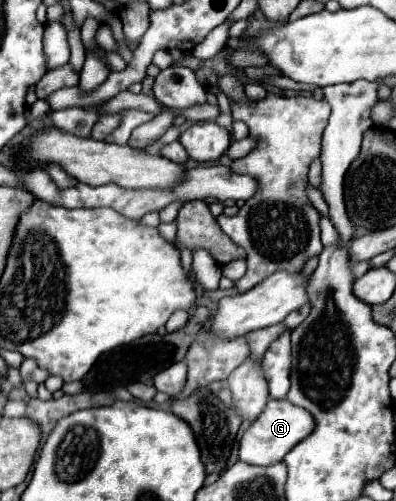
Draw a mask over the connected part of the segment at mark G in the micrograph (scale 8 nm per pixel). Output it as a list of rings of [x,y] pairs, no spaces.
[[[269,400],[259,418],[245,430],[239,442],[239,460],[253,466],[277,464],[311,430],[313,430],[313,418],[309,416],[309,412],[289,404],[287,400]]]

